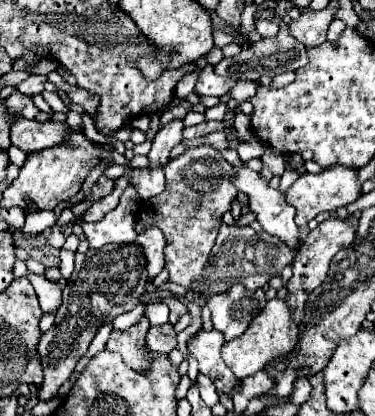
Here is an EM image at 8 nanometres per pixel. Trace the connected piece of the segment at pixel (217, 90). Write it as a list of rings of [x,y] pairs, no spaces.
[[[207,64],[207,66],[199,72],[199,80],[197,80],[197,84],[195,84],[195,94],[197,94],[197,96],[217,96],[217,98],[221,98],[221,96],[227,94],[235,84],[237,84],[237,80],[221,78],[219,74],[215,74],[215,68],[213,68],[211,64]]]

